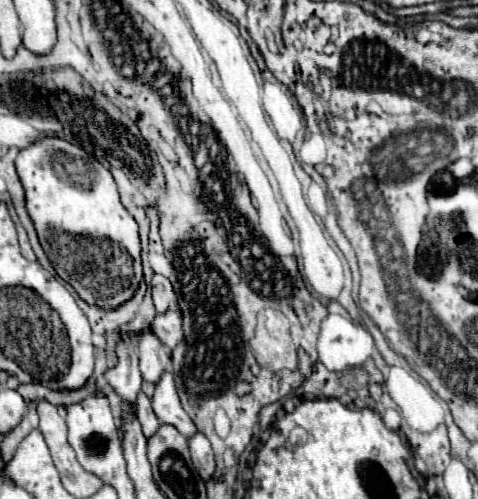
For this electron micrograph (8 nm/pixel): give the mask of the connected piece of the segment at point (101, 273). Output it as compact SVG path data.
M42 137L40 141L22 149L16 157L16 171L26 193L26 211L56 273L68 281L90 305L116 309L120 303L130 299L142 281L138 225L120 203L112 173L82 147L72 145L60 137Z

